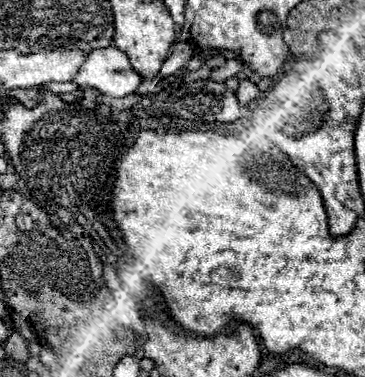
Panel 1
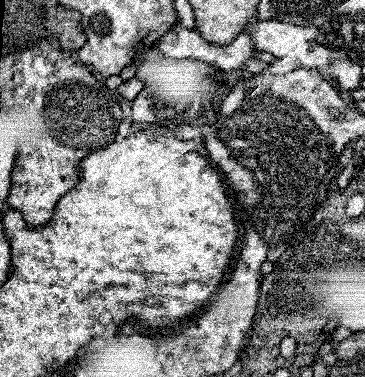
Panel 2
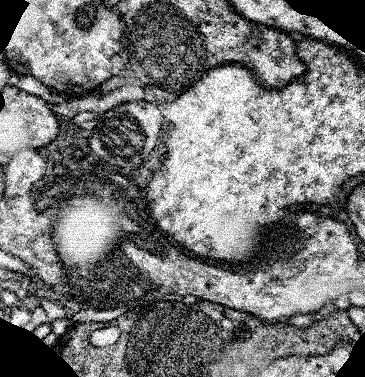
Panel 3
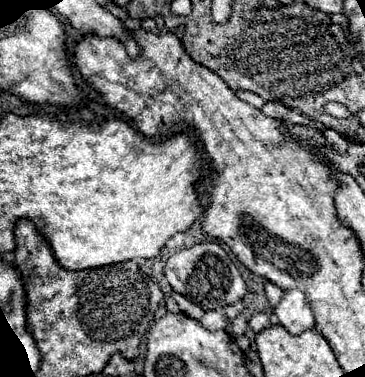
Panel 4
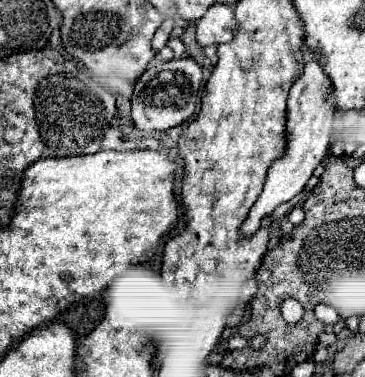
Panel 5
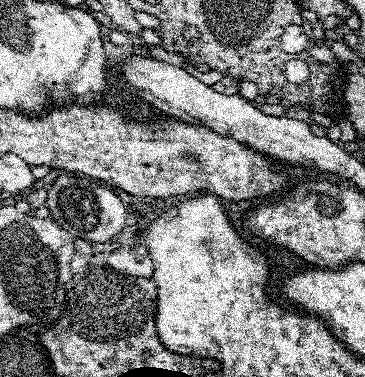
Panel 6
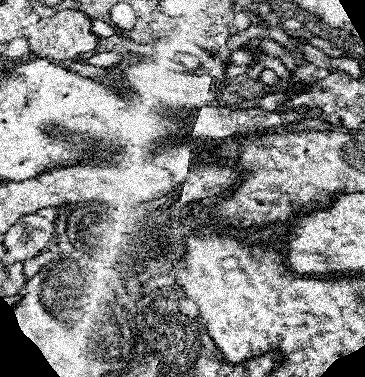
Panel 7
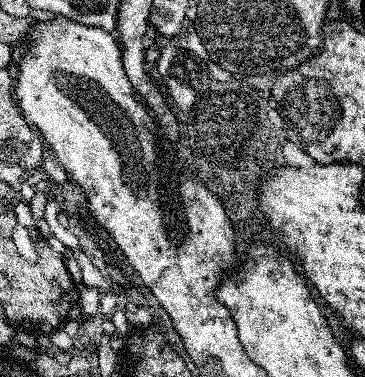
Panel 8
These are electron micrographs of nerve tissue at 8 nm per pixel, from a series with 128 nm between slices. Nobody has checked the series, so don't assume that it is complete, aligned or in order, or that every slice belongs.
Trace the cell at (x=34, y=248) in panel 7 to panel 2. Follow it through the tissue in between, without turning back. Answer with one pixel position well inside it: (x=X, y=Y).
(x=286, y=41)

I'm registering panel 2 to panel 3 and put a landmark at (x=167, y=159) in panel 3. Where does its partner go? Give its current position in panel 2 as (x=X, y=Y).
(x=167, y=145)

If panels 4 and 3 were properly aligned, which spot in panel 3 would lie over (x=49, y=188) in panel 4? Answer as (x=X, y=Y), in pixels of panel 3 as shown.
(x=294, y=113)

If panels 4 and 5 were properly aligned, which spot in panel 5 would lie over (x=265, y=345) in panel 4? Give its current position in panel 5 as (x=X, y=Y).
(x=189, y=17)

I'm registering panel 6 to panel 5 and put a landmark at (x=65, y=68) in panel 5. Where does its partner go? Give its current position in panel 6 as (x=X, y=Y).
(x=68, y=312)

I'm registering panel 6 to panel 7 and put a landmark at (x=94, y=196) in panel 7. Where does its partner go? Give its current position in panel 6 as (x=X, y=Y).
(x=83, y=172)

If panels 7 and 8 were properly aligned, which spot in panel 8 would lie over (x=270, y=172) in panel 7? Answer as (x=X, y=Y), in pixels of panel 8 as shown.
(x=196, y=292)

